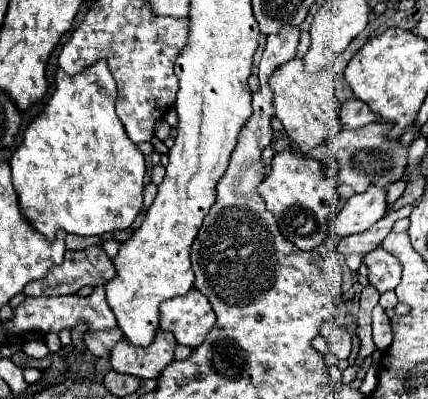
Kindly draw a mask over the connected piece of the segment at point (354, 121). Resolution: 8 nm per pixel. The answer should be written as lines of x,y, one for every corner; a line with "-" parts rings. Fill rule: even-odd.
349,98
341,104
339,120
343,122
343,128
359,128
365,124
371,124
377,120
377,116
369,110
369,106
357,98

